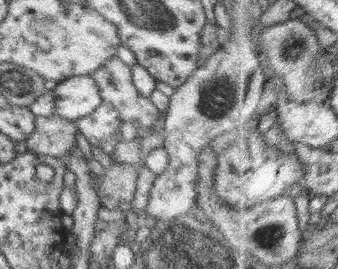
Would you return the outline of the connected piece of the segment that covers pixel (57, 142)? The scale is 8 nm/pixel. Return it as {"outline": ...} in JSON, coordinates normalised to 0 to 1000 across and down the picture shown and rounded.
{"outline":[[[166,428],[101,435],[101,487],[74,520],[80,558],[101,572],[183,587],[228,546],[228,476],[213,446]]]}

